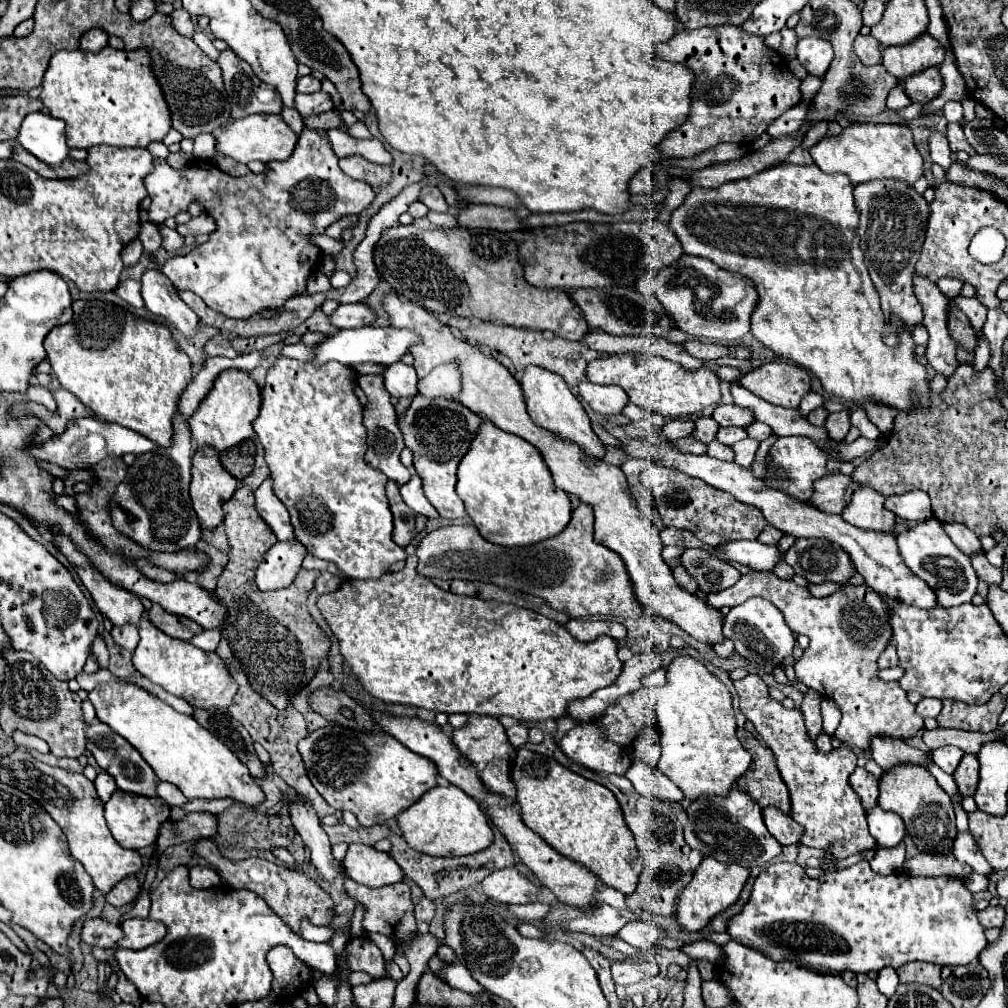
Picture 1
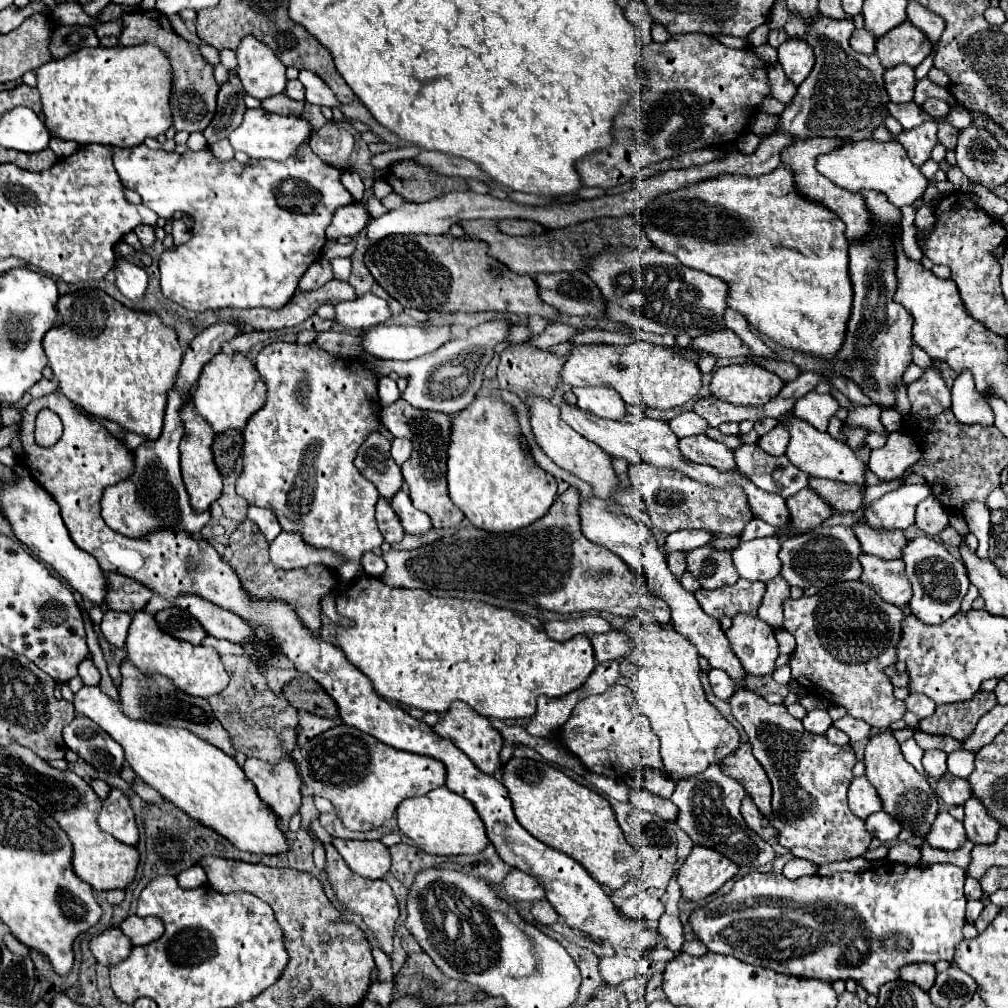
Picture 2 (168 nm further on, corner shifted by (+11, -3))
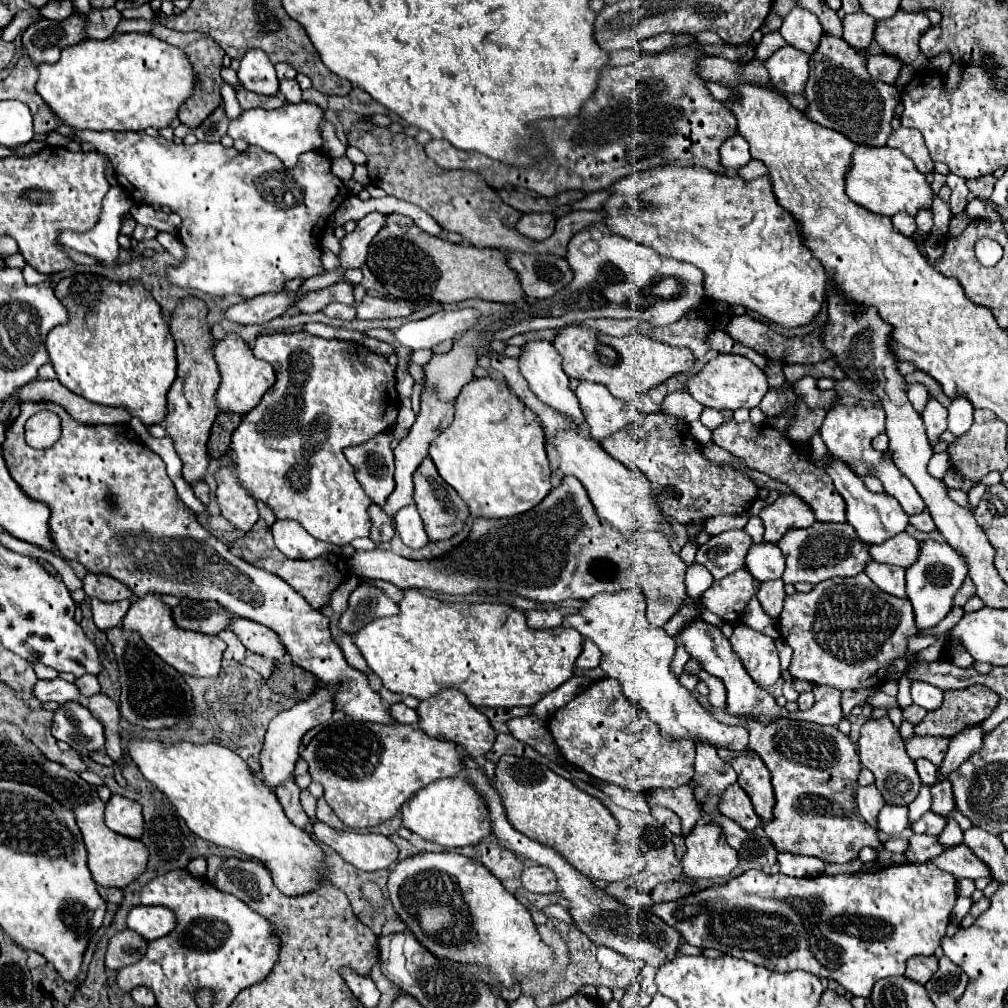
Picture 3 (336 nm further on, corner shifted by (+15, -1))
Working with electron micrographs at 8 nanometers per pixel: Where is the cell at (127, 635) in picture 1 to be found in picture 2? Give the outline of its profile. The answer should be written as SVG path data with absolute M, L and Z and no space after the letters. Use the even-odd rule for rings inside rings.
M106 610L100 628L102 628L104 638L106 638L112 646L124 648L130 622L132 622L130 614L126 614L126 612L116 612L116 610Z

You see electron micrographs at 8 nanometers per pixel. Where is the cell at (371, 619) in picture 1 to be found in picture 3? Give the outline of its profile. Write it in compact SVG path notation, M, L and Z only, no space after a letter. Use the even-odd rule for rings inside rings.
M410 588L400 602L400 614L370 622L354 636L354 644L366 658L368 668L378 674L382 684L392 692L428 700L446 688L456 688L464 692L470 704L476 708L512 708L534 706L540 698L544 698L544 694L556 690L560 684L574 676L572 668L582 652L582 634L566 626L532 630L526 626L524 614L506 604L450 604Z

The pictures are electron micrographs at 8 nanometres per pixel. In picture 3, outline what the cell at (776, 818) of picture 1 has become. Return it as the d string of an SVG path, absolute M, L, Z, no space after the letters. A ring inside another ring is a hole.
M738 784L728 786L728 790L720 794L720 814L734 820L744 830L754 830L760 824L760 818L756 816L748 794Z

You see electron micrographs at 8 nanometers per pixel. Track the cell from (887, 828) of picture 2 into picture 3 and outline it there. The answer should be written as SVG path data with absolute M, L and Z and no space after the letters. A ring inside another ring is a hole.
M886 804L880 814L878 814L878 826L880 826L880 832L886 832L886 834L902 834L906 828L908 828L908 806L892 806L892 804Z

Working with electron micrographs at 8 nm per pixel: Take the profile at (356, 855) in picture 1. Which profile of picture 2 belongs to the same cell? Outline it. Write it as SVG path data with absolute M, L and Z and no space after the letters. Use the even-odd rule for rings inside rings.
M334 838L334 848L340 852L348 868L368 880L384 878L390 870L388 848L378 840L340 840Z

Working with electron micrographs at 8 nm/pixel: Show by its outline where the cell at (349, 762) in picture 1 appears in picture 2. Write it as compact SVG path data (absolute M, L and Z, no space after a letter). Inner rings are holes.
M346 724L308 740L298 750L296 766L312 796L330 800L344 826L362 832L382 826L386 818L394 816L402 800L428 794L428 790L442 786L446 778L446 768L438 760L400 752Z

